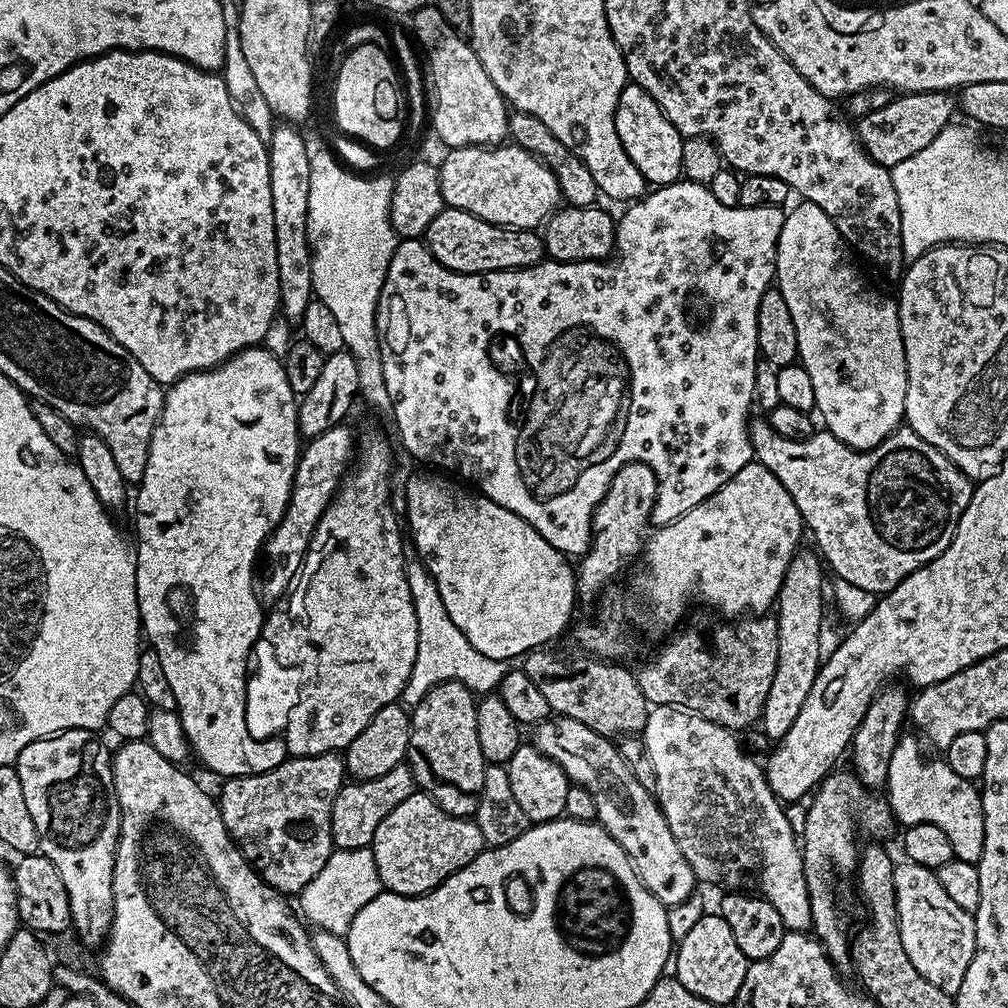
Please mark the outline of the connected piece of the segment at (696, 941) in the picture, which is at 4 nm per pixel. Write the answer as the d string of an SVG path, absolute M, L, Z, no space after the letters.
M705 914L674 948L674 979L682 982L690 994L706 998L717 1006L731 1005L738 990L742 990L742 978L746 978L749 960L738 947L738 941L730 931L730 925L718 914Z

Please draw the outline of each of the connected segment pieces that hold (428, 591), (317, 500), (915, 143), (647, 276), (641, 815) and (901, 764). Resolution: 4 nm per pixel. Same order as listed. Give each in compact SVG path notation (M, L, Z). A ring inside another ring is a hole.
M412 558L406 564L410 594L414 598L414 614L418 616L418 658L414 658L414 670L404 687L403 703L415 706L426 698L426 694L434 686L442 682L462 682L473 694L492 694L497 691L504 675L510 671L509 661L486 658L486 654L478 654L474 646L454 626L450 614L446 614L446 602L442 602L442 594L438 594L438 586L428 572L423 560Z
M343 423L333 424L330 430L311 437L303 445L292 483L292 500L288 503L282 522L278 522L278 526L264 541L262 555L258 560L258 595L261 601L282 599L292 579L299 574L304 560L306 564L306 557L312 547L312 535L316 532L322 514L344 483L345 475L354 460L354 436L352 440L351 430L344 427Z
M905 92L881 109L865 114L862 117L864 129L861 127L858 135L870 158L891 170L930 145L944 127L953 123L955 112L958 112L957 101L947 92Z
M685 178L675 180L673 184L653 187L625 208L628 209L616 220L614 255L606 260L562 262L545 258L529 268L462 274L443 268L432 257L423 239L401 239L394 250L393 258L390 259L377 302L376 326L383 377L386 380L387 393L390 394L390 402L393 403L390 420L396 423L402 448L421 465L435 466L449 473L461 472L469 480L467 483L475 486L480 495L498 502L498 506L506 506L506 510L530 522L530 526L534 526L534 530L538 530L538 534L542 534L542 538L546 538L550 546L569 558L579 558L592 547L592 516L602 502L614 474L618 474L622 466L630 462L642 462L650 466L650 470L654 470L658 490L650 520L653 525L663 526L682 518L686 510L694 510L694 506L706 502L710 494L726 486L726 482L730 482L734 474L742 470L742 466L753 463L754 460L748 433L748 411L754 408L755 374L761 359L758 346L758 306L776 279L778 234L782 234L785 209L774 206L722 206L722 202L714 198L709 185ZM688 264L710 266L710 272L716 272L716 348L708 354L690 354L684 352L684 346L678 346L676 350L676 338L672 336L672 332L676 332L672 330L676 328L676 324L666 324L670 322L670 312L664 312L664 308L668 310L670 306L668 282L672 286L678 286L678 282L682 284L680 270L688 268Z
M553 715L535 725L533 732L536 733L530 736L530 740L536 749L546 754L546 758L558 762L572 784L581 784L590 790L596 820L632 859L642 886L646 886L646 890L650 890L650 894L665 906L686 902L686 898L697 891L694 870L690 862L686 862L682 850L678 850L678 842L674 842L670 826L666 826L666 818L655 795L634 778L619 747L609 737L590 730L590 726L582 726L582 722L565 716Z
M901 735L898 746L894 746L894 758L890 758L886 785L888 807L896 814L904 812L905 825L933 824L938 826L938 830L946 830L946 838L950 838L953 857L962 862L979 864L986 830L977 785L954 774L954 770L950 770L950 766L943 759L923 760L916 753L917 737L908 735Z

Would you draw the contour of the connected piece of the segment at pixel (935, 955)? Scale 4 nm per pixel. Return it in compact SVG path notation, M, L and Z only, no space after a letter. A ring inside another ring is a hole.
M911 862L896 864L894 870L894 886L896 887L896 913L902 938L902 950L910 957L914 970L926 978L926 982L934 982L938 990L946 990L946 994L955 997L962 986L962 978L966 978L966 970L970 970L970 962L976 953L976 922L973 913L962 910L950 899L950 894L942 890L942 882L938 882L935 871L926 866L918 866Z

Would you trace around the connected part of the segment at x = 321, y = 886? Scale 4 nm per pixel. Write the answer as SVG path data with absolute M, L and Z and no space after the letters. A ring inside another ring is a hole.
M371 847L354 850L336 848L330 854L326 866L322 866L322 870L318 870L318 874L314 874L314 878L310 878L310 882L298 893L299 911L313 929L347 937L350 922L354 922L354 914L358 914L366 902L374 902L381 891L378 866L374 866Z

